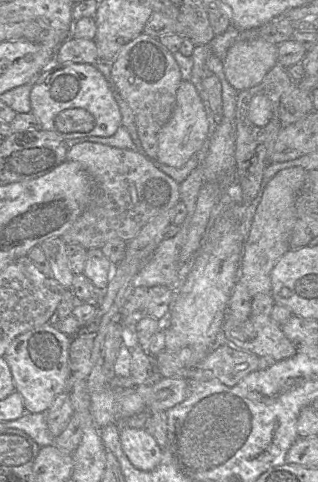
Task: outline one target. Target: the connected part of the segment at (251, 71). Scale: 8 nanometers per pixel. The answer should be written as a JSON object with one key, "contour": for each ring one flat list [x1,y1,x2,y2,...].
{"contour":[[258,38,237,41,222,60,226,80,237,91,252,88,277,65,277,45]]}

